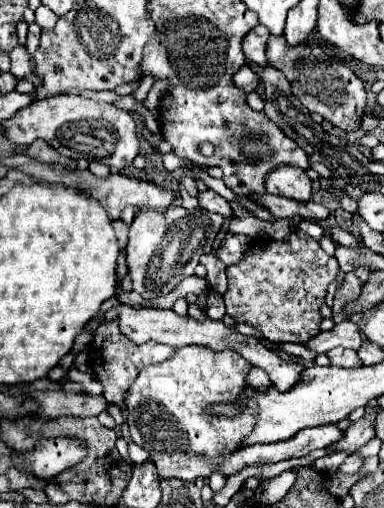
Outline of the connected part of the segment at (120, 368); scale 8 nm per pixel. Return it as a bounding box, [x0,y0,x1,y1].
[91,321,173,409]

